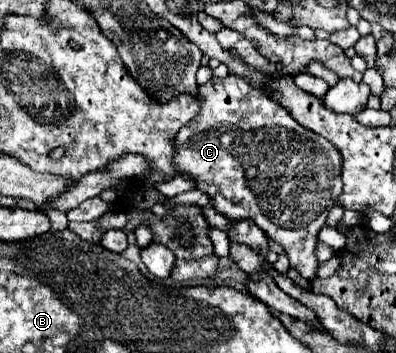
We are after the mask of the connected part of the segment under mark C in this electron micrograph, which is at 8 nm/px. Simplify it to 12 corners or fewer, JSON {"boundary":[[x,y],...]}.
{"boundary":[[239,76],[197,86],[177,174],[317,274],[341,154]]}

